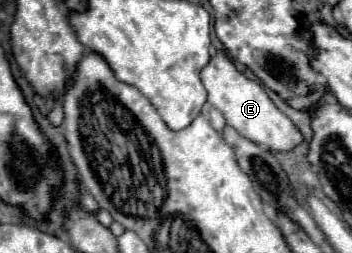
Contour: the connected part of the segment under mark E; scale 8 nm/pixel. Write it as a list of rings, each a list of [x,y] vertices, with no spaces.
[[[217,51],[209,63],[201,69],[201,81],[207,89],[207,101],[219,109],[233,129],[237,129],[243,137],[251,139],[253,143],[265,145],[269,151],[289,151],[297,143],[301,143],[301,133],[299,129],[291,123],[291,119],[281,113],[267,91],[253,79],[247,79],[227,57],[227,53]]]

